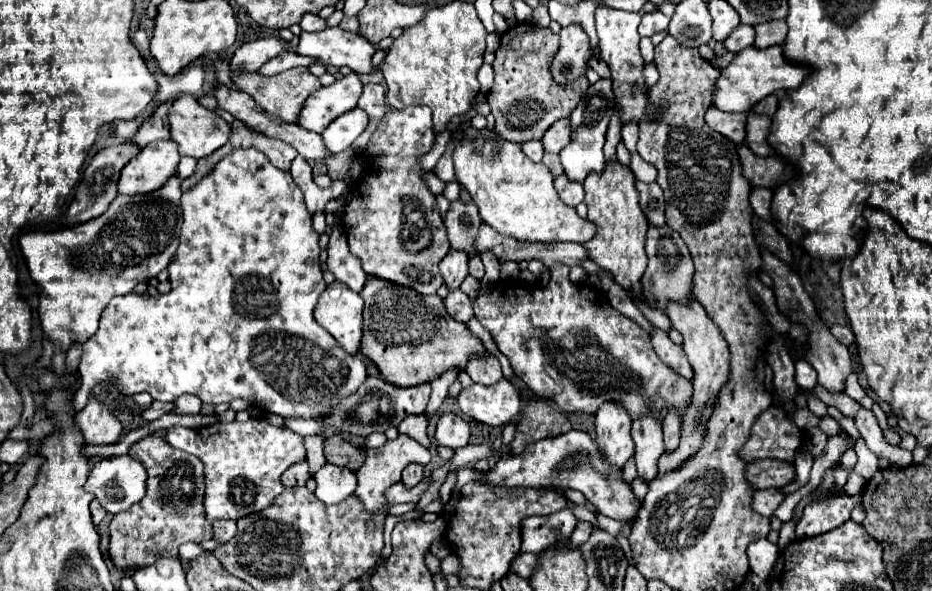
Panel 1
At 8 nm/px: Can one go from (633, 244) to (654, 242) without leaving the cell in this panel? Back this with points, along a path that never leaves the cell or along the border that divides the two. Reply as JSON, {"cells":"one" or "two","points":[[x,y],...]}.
{"cells":"two","points":[[648,224],[648,229],[645,237],[645,251],[648,257],[648,265],[645,274],[642,278],[644,294],[647,296],[648,302]]}

